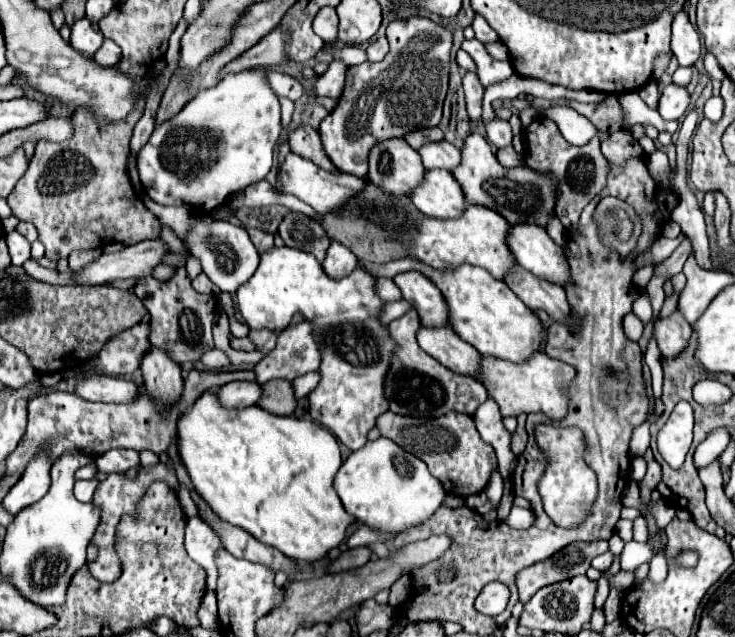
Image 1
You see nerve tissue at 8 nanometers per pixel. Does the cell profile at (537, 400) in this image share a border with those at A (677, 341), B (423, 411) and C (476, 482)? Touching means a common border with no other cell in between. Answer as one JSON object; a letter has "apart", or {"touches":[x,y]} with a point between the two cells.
{"A":"apart","B":{"touches":[484,387]},"C":"apart"}

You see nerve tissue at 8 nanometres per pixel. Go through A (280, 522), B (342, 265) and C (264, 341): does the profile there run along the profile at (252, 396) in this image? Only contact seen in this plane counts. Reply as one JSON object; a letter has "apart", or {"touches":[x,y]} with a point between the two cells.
{"A":{"touches":[227,407]},"B":"apart","C":"apart"}

